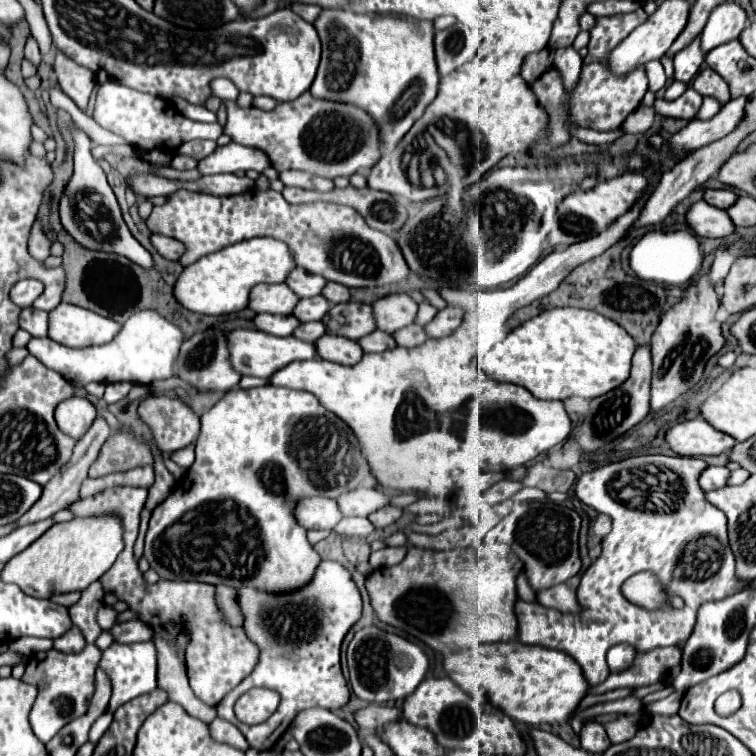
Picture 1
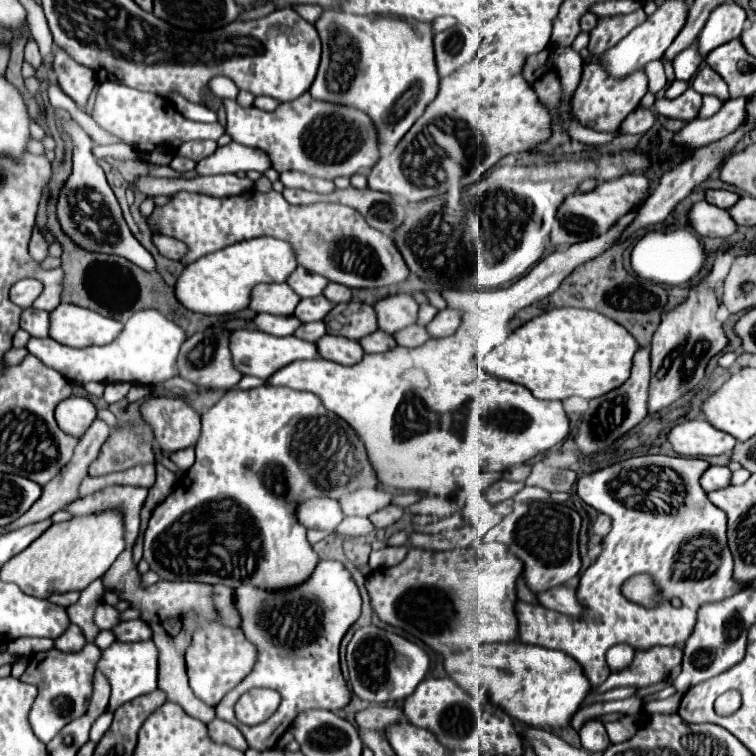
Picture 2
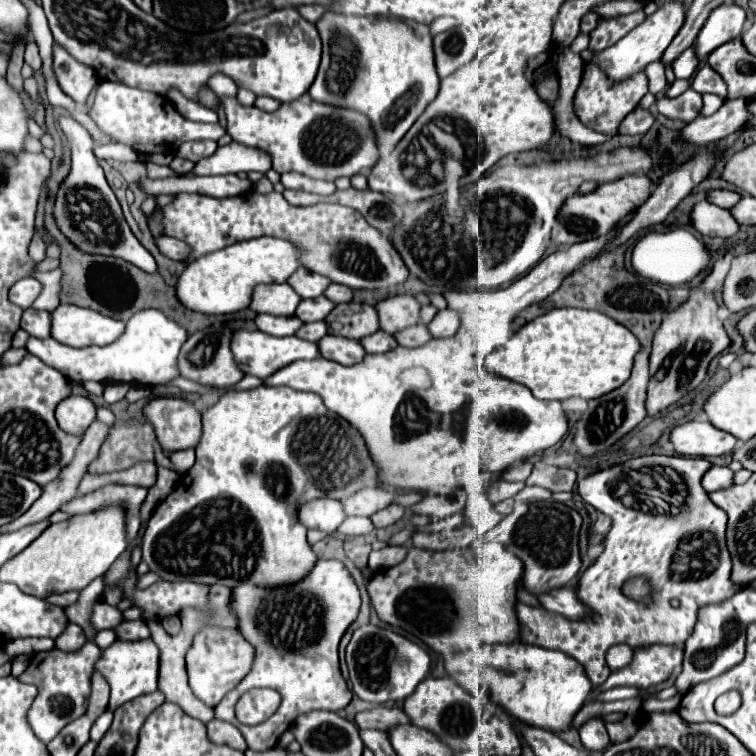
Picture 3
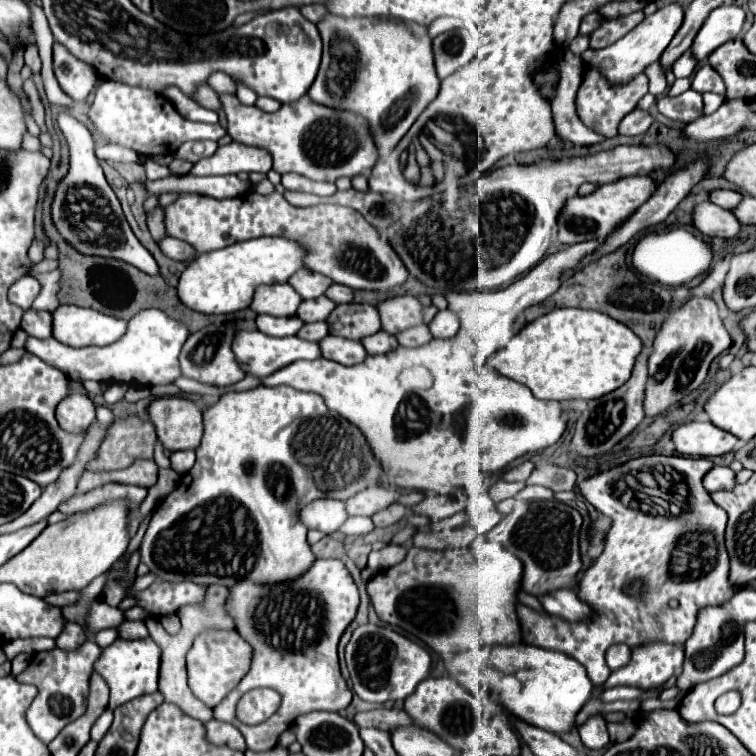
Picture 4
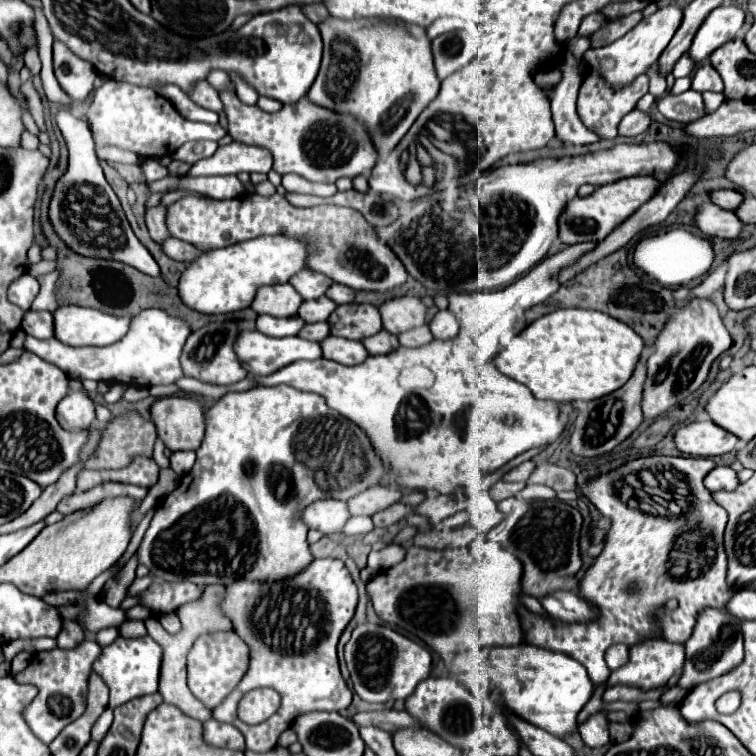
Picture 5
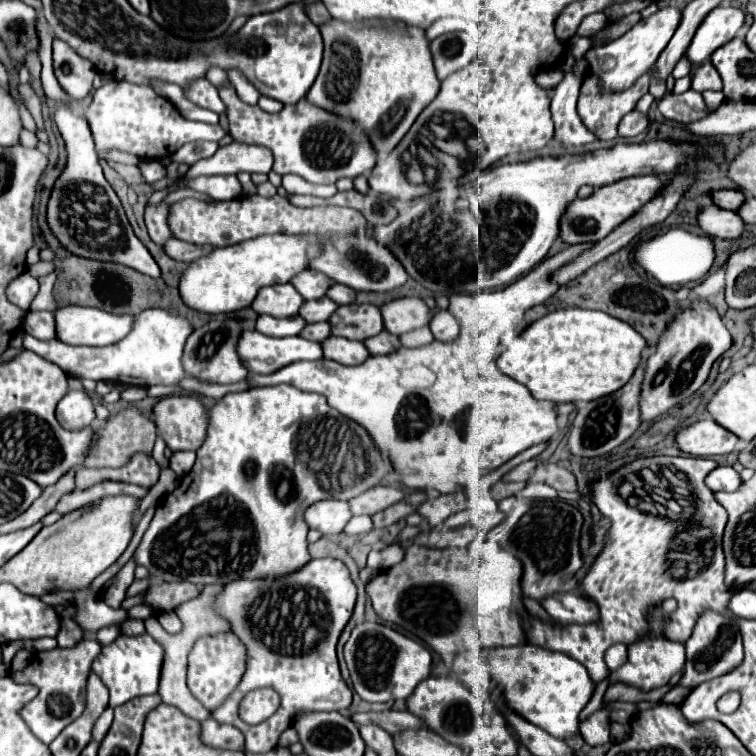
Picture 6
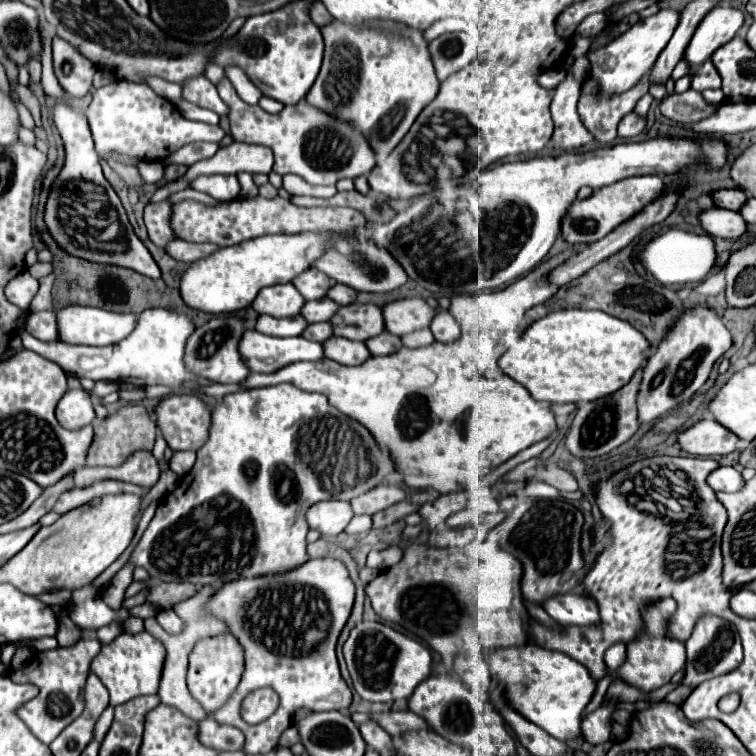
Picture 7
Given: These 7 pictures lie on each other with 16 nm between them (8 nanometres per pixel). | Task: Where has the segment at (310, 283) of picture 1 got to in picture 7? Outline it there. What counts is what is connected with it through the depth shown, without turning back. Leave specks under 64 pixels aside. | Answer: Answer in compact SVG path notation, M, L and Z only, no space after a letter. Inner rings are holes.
M308 268L300 276L296 276L296 280L292 280L292 284L304 296L304 300L318 300L318 298L324 298L326 292L336 282L332 278L328 278L328 276L324 276L322 272L318 272L314 268Z

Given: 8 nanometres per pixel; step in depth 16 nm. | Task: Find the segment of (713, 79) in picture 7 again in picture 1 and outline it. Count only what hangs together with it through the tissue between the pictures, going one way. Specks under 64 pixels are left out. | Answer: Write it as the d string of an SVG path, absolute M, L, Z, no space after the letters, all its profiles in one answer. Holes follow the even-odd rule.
M704 68L700 70L700 74L694 78L692 88L696 92L700 92L702 96L716 96L716 100L720 100L720 106L724 106L730 100L730 92L728 92L728 84L724 78L720 78L714 70Z

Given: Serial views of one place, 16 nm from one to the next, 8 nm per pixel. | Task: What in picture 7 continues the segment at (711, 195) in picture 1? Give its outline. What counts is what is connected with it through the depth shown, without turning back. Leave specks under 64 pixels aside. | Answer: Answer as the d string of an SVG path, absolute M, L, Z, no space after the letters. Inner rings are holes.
M732 188L732 190L716 190L712 194L712 200L720 208L738 210L746 202L746 194L742 190L738 190L738 188Z

